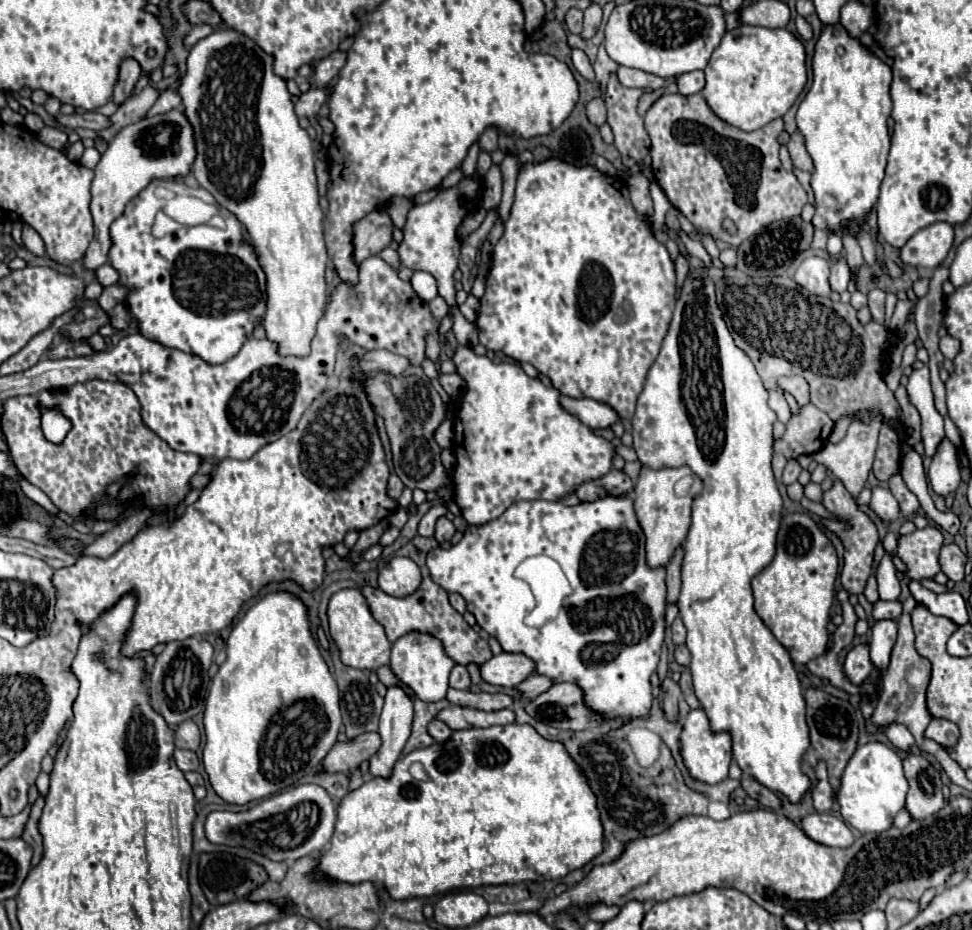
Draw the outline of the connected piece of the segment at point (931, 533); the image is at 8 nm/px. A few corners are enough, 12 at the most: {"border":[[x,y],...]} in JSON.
{"border":[[927,525],[899,537],[905,575],[933,579],[943,535]]}

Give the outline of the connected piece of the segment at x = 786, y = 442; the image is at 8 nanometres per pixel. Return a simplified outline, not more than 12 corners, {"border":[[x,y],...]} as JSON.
{"border":[[813,403],[787,423],[775,451],[787,459],[827,445],[831,417]]}

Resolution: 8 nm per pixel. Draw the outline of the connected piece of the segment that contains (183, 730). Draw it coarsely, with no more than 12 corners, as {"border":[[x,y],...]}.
{"border":[[193,719],[175,729],[179,749],[197,751],[199,727]]}

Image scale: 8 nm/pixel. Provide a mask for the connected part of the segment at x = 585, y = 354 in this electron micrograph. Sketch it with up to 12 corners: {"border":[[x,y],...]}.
{"border":[[527,163],[475,321],[631,419],[675,267],[627,183]]}

